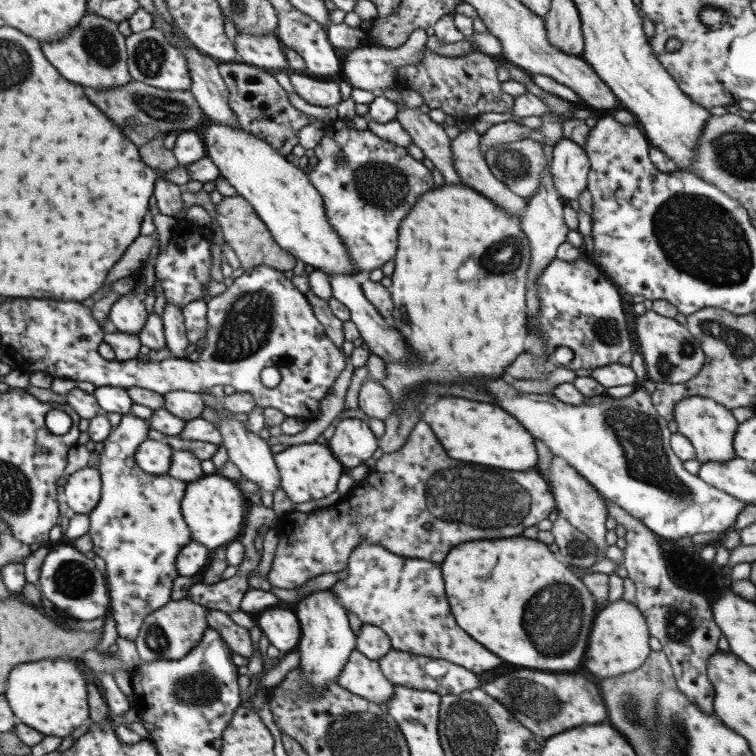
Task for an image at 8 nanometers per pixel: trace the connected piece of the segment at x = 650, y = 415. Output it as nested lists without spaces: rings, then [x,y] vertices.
[[[504,378],[486,380],[480,384],[490,392],[494,402],[512,414],[534,438],[539,438],[550,448],[552,454],[568,461],[602,497],[621,506],[629,515],[641,520],[657,536],[678,540],[684,536],[723,533],[736,524],[738,514],[747,506],[727,492],[706,484],[698,475],[691,474],[682,466],[681,460],[671,449],[671,432],[668,421],[652,404],[651,396],[643,386],[636,387],[631,395],[623,398],[606,397],[600,404],[571,405],[558,400],[554,395],[520,392]]]

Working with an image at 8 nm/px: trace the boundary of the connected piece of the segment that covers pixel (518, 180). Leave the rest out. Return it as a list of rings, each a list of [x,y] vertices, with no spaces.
[[[530,137],[508,144],[494,144],[484,157],[493,175],[525,199],[536,194],[541,174],[548,166],[542,145]]]

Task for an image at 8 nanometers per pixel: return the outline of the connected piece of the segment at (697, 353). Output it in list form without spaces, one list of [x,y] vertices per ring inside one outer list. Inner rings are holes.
[[[647,310],[636,320],[636,336],[640,345],[640,355],[647,367],[647,373],[656,383],[678,384],[694,378],[699,372],[706,356],[700,348],[700,341],[672,317],[662,316],[654,310]]]

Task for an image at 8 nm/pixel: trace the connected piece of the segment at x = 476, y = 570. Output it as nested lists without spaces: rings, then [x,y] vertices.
[[[520,536],[464,542],[448,552],[440,568],[446,584],[446,596],[460,628],[502,660],[522,668],[552,672],[574,670],[582,662],[596,615],[595,599],[582,584],[582,579],[575,576],[565,561],[560,564],[546,544]]]

